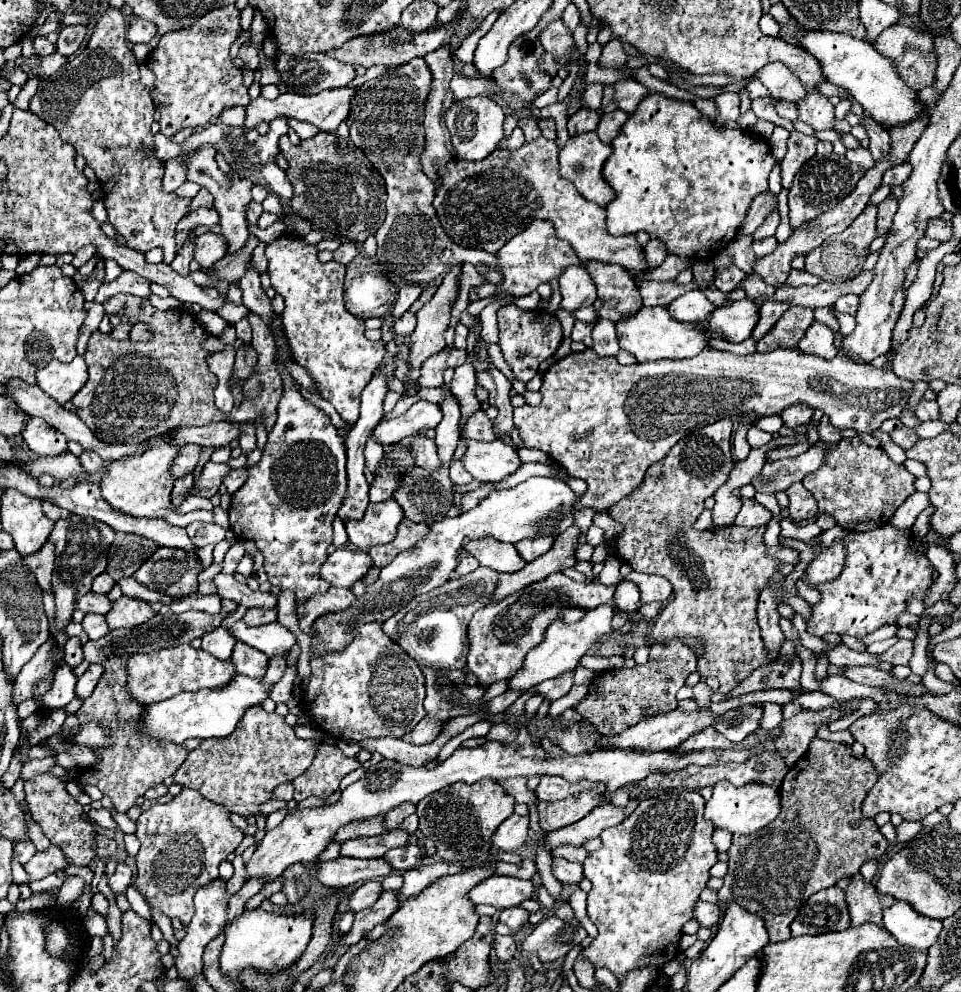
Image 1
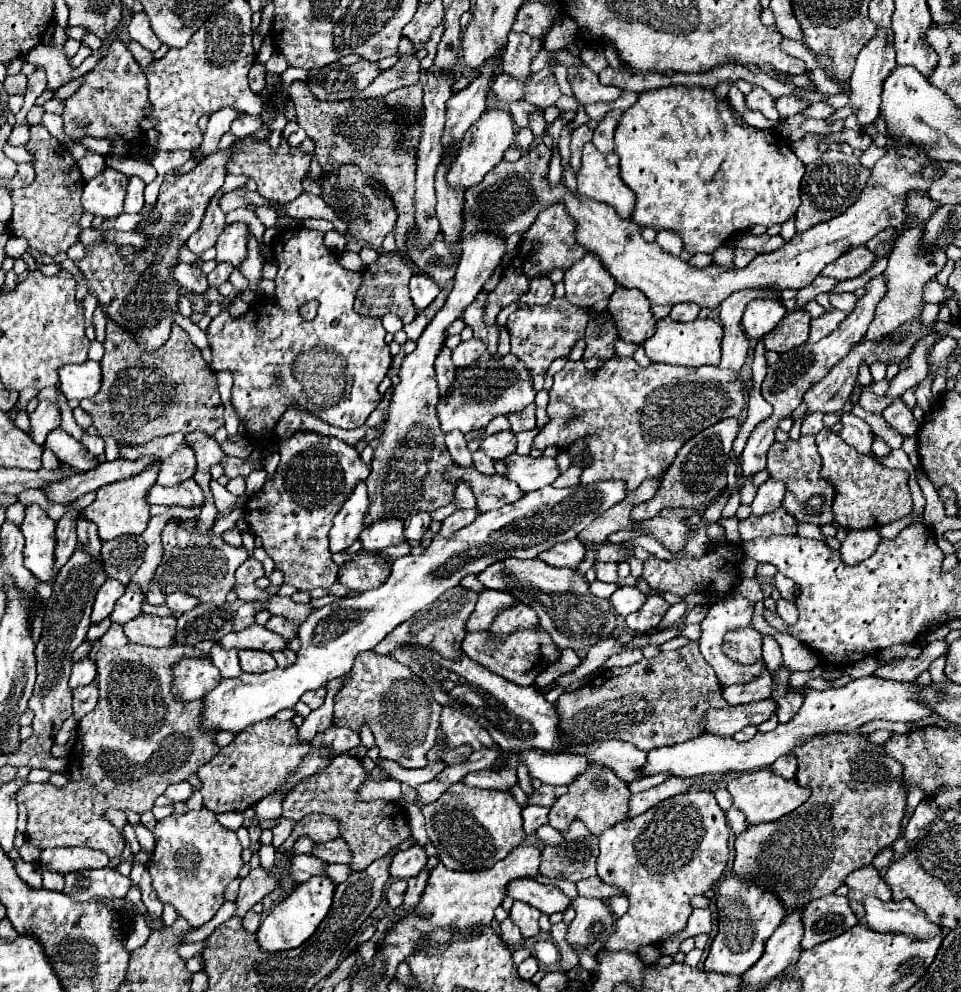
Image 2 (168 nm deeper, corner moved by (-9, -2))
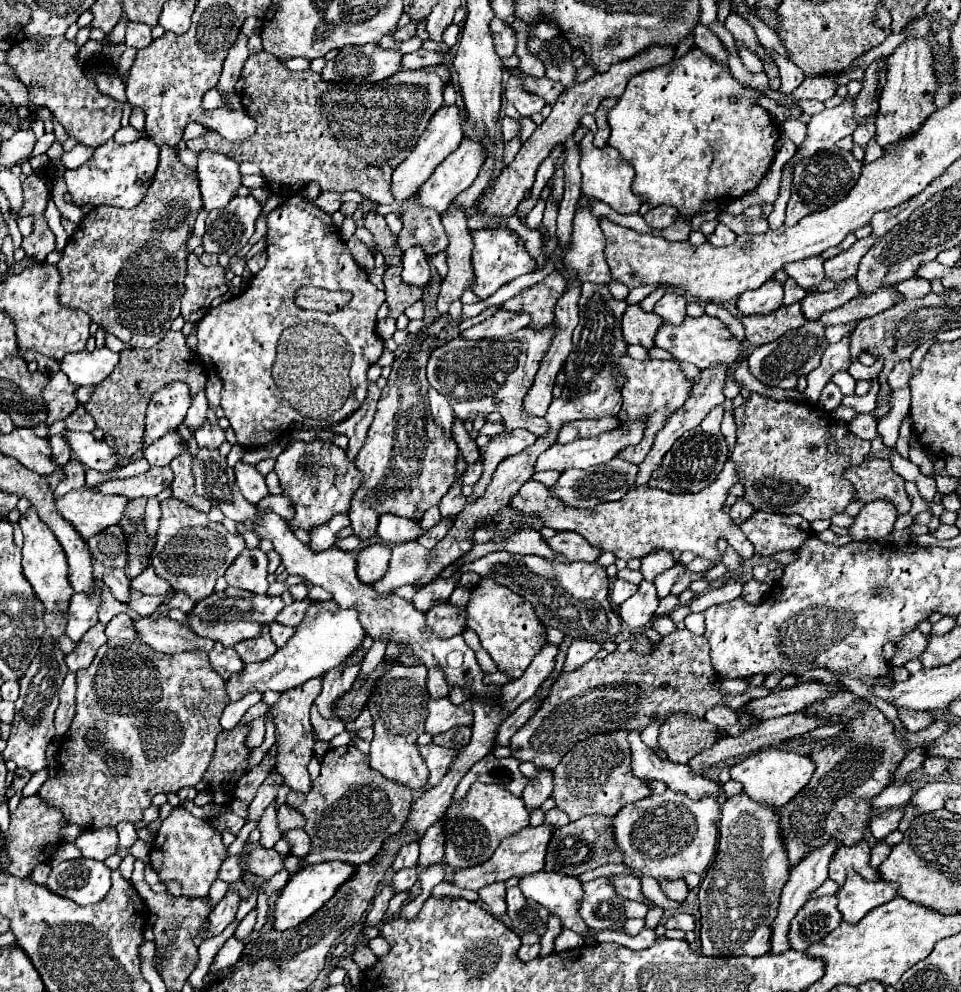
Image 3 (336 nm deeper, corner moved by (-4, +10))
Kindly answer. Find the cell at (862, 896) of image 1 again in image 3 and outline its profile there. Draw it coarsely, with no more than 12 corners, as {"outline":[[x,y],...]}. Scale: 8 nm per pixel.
{"outline":[[865,841],[841,847],[829,863],[829,879],[843,885],[851,867],[877,881]]}

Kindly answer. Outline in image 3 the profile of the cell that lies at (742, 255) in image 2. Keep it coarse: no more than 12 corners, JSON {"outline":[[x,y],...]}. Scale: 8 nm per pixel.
{"outline":[[717,225],[709,237],[713,247],[727,247],[737,235],[727,225]]}

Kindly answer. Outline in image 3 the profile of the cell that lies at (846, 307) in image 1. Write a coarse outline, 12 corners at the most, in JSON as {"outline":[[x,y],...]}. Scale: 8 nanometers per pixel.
{"outline":[[821,257],[785,265],[785,273],[809,293],[825,281]]}

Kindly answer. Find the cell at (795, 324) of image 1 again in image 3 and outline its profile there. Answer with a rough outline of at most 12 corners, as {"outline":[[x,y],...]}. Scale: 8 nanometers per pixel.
{"outline":[[801,303],[769,315],[741,317],[753,347],[771,343],[805,323]]}

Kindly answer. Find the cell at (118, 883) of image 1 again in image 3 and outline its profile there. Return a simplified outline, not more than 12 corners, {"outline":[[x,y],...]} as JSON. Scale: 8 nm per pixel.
{"outline":[[95,859],[63,861],[47,887],[79,905],[101,901],[111,869]]}

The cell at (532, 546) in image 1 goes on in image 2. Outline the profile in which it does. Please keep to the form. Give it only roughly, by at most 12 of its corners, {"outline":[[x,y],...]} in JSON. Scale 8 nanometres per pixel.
{"outline":[[578,539],[556,543],[538,559],[552,567],[576,569],[586,547]]}

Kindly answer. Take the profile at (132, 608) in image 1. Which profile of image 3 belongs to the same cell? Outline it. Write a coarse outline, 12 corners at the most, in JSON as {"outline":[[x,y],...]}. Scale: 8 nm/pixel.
{"outline":[[167,615],[133,621],[137,637],[159,653],[211,651],[213,641]]}

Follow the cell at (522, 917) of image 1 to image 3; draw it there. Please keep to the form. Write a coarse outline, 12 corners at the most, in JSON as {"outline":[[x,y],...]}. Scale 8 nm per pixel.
{"outline":[[507,889],[507,917],[517,935],[539,931],[547,909]]}

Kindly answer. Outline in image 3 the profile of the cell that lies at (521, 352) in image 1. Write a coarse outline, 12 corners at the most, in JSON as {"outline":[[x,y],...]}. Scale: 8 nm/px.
{"outline":[[553,271],[501,307],[527,313],[529,329],[553,323],[555,303],[567,283]]}

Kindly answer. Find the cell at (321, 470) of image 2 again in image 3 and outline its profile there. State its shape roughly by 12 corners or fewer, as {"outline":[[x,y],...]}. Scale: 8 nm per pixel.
{"outline":[[289,441],[275,463],[295,507],[291,531],[317,529],[363,473],[331,441]]}

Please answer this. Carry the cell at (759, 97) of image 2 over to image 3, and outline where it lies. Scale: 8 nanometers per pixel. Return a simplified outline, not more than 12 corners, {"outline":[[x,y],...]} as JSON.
{"outline":[[739,47],[739,57],[747,71],[763,71],[763,63],[755,53]]}

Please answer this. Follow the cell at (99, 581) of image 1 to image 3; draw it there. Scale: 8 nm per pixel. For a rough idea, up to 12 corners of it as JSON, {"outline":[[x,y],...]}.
{"outline":[[95,579],[95,597],[71,597],[67,635],[79,643],[97,623],[103,583]]}

